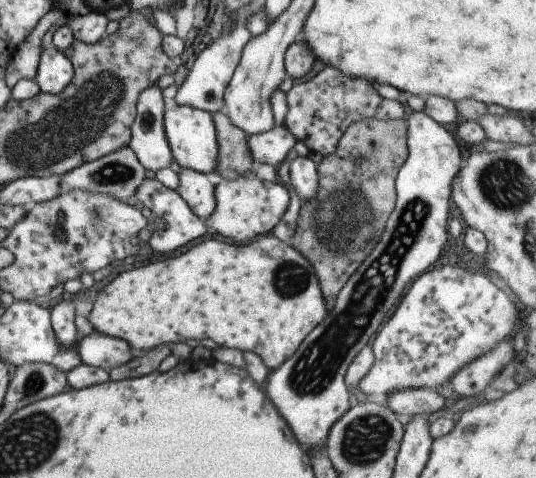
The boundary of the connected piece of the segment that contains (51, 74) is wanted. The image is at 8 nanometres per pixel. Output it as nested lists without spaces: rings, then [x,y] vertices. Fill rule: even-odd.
[[[45,47],[39,54],[34,80],[41,92],[58,94],[72,78],[72,65],[58,49]]]

